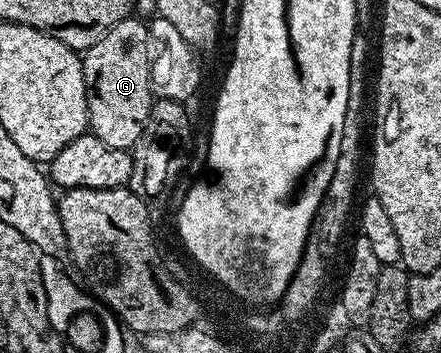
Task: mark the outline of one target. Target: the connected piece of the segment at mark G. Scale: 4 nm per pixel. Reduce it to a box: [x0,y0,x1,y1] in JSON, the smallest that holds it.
[83,16,154,150]

